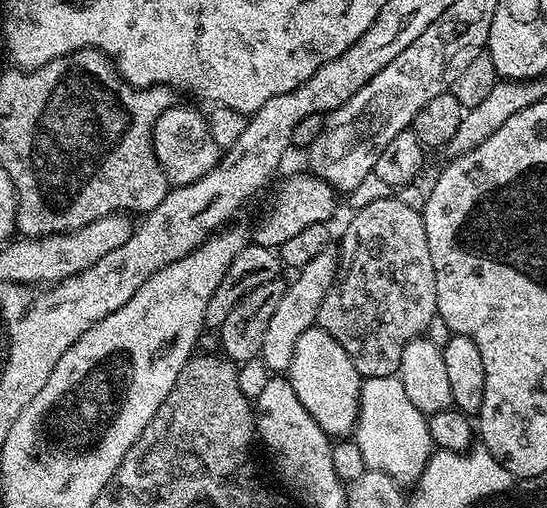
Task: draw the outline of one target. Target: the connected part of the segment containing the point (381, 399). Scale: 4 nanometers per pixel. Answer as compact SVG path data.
M399 377L365 378L361 384L360 409L356 414L354 440L369 470L386 472L401 487L411 487L422 476L434 453L428 418L406 396Z

